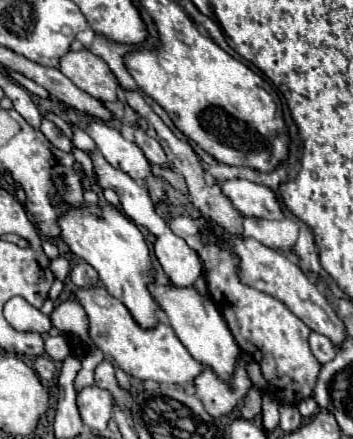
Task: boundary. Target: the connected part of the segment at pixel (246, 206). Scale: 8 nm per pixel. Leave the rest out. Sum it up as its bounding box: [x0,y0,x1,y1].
[220,180,284,220]

